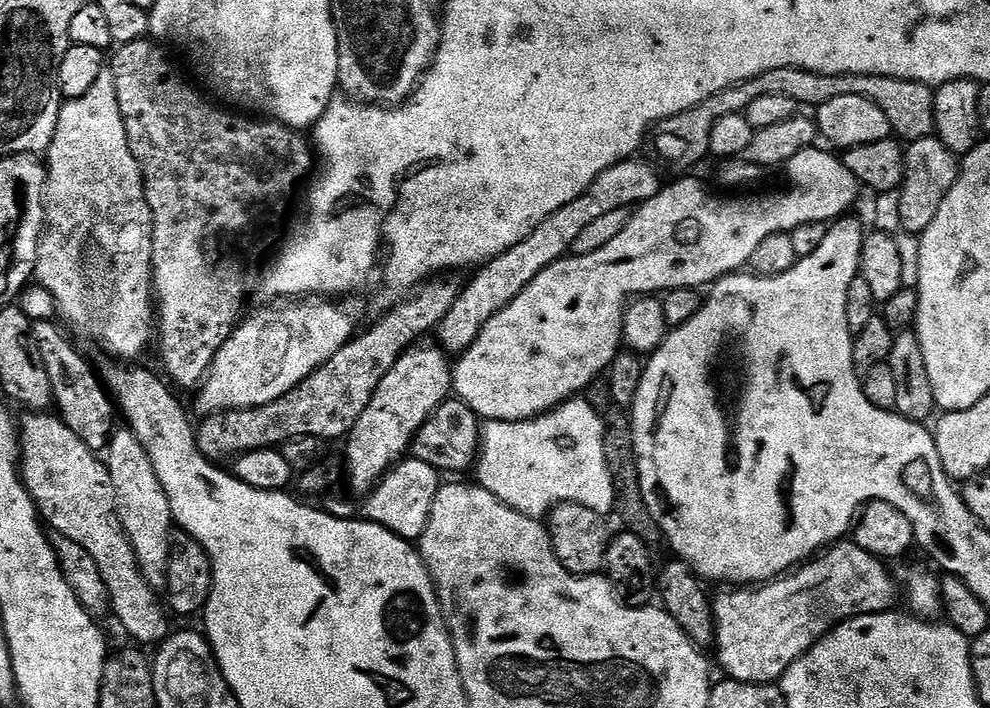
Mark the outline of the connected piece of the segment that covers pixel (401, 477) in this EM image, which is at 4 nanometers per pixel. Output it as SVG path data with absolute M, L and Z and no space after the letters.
M406 458L393 465L391 471L365 497L363 515L370 522L390 529L392 533L406 541L417 541L428 525L430 510L439 485L439 469L427 466L426 462Z

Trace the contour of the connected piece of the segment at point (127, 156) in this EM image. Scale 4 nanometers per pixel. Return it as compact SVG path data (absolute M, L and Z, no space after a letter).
M111 70L98 74L94 86L82 98L61 103L54 142L46 153L46 167L50 207L44 238L36 254L35 279L39 287L52 295L57 313L72 323L78 335L105 348L112 355L109 357L139 361L136 359L147 350L148 339L154 336L152 211L146 202L144 175L126 138L118 106L118 86L114 86Z

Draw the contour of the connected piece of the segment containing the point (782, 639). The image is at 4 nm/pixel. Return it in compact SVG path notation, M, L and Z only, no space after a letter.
M837 542L819 558L799 565L791 574L777 576L759 586L724 590L720 597L712 600L712 613L716 619L714 653L724 667L723 675L743 684L776 684L786 670L790 670L790 666L807 654L822 637L827 636L835 625L856 616L893 611L897 607L898 580L892 577L888 568L891 567L879 556L862 550L858 545Z

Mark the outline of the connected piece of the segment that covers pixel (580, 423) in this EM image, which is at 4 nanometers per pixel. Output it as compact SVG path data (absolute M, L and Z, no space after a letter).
M573 398L559 404L553 412L536 416L533 420L490 420L483 425L480 454L474 465L475 479L494 498L527 516L547 517L560 504L574 502L601 514L615 509L614 482L606 466L602 450L605 421L584 398Z

